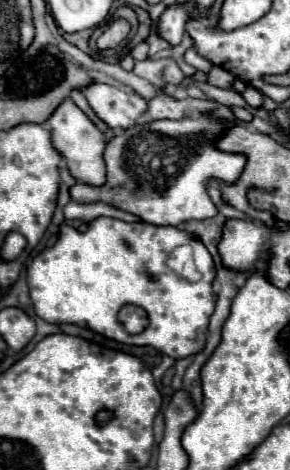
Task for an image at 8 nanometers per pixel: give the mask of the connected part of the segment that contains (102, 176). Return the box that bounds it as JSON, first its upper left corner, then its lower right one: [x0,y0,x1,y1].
[48,97,106,185]

